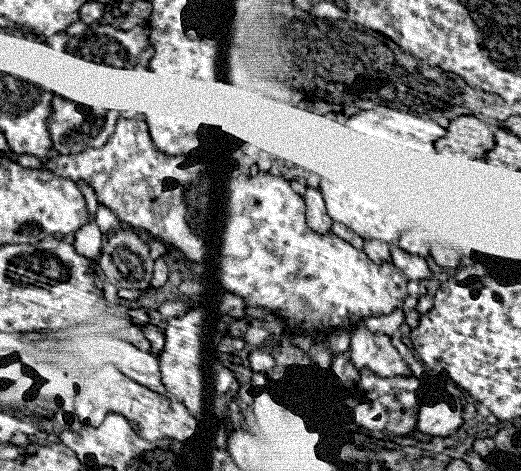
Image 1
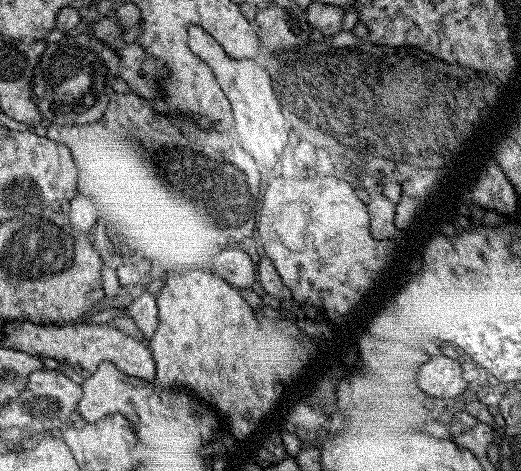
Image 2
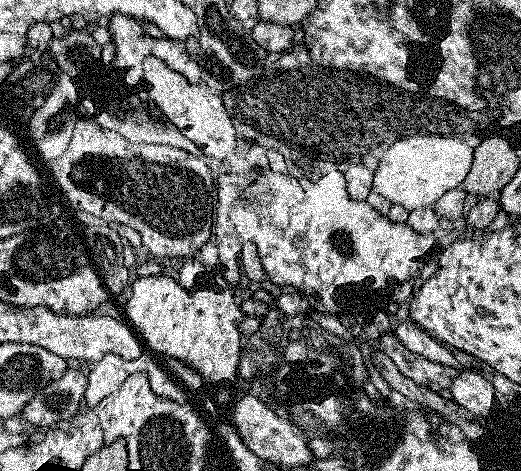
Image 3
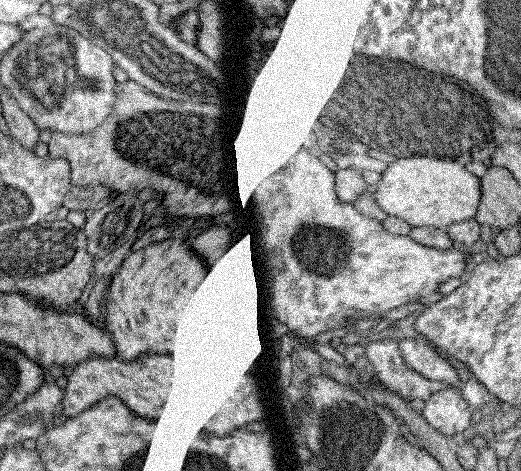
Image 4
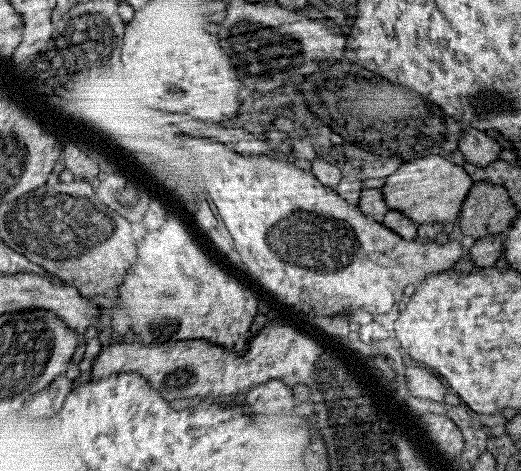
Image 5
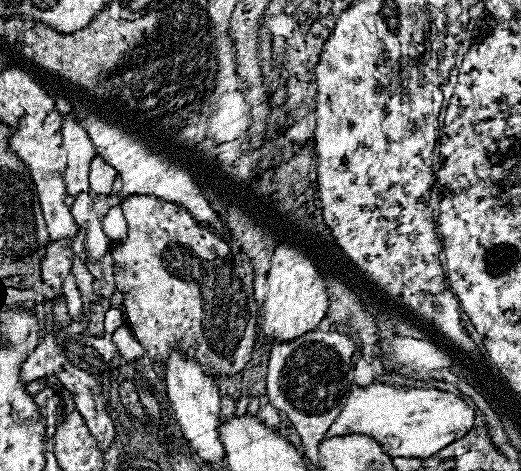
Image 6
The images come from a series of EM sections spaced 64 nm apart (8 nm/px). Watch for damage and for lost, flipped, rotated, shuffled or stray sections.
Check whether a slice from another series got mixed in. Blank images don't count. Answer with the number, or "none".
6

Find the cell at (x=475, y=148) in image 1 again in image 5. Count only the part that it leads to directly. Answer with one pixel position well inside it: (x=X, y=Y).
(x=486, y=211)

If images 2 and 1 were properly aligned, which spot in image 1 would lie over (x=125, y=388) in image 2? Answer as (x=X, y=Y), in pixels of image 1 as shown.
(x=128, y=386)

